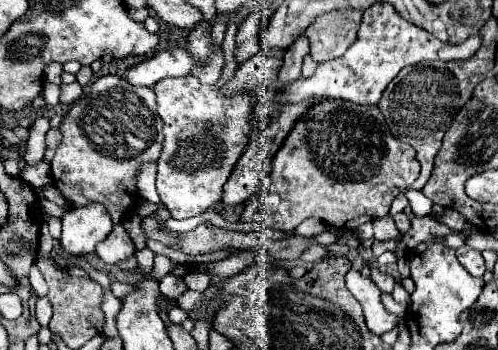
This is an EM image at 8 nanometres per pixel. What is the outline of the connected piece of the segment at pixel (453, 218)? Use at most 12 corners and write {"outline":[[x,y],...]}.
{"outline":[[446,208],[440,214],[446,226],[462,230],[466,226],[464,216],[456,210]]}

